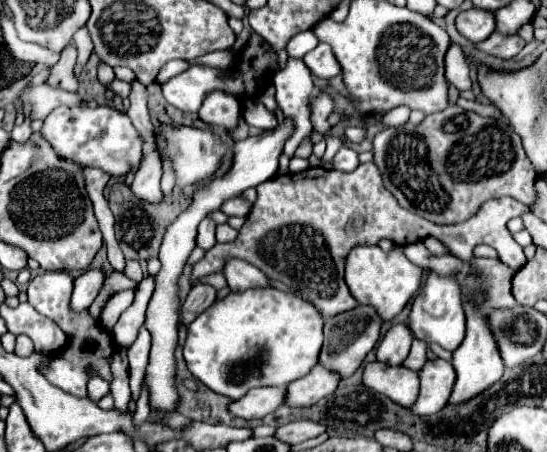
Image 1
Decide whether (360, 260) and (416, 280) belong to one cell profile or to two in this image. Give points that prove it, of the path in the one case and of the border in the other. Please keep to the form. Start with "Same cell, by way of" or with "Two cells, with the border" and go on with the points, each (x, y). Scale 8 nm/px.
Same cell, by way of (387, 283)

